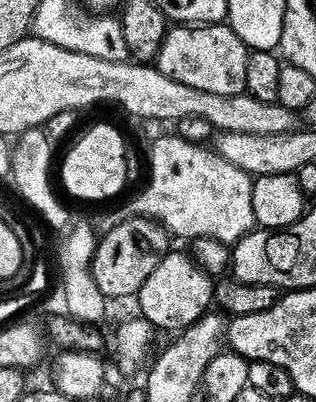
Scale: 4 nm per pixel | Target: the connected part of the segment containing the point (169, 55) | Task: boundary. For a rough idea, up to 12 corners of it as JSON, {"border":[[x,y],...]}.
{"border":[[227,24],[173,25],[154,63],[170,80],[234,96],[250,48]]}

